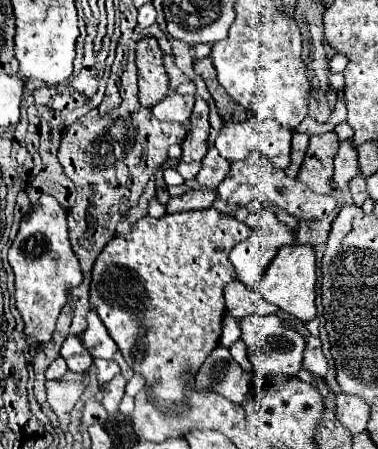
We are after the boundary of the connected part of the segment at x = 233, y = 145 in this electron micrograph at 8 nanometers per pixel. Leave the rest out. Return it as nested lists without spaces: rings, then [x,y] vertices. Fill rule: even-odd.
[[[250,117],[244,123],[226,123],[220,129],[220,135],[214,141],[214,147],[220,151],[220,155],[228,161],[240,161],[252,155],[254,151],[264,153],[274,165],[280,169],[286,169],[290,163],[290,141],[292,141],[292,129],[284,129],[282,125],[276,125],[276,121],[260,119],[260,117]]]

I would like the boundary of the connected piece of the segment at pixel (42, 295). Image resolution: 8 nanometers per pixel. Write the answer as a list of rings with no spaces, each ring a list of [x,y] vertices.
[[[42,195],[32,211],[22,219],[18,235],[8,249],[8,261],[14,271],[16,309],[24,319],[24,333],[36,337],[38,343],[48,343],[56,329],[56,319],[68,301],[70,289],[84,279],[80,261],[72,251],[64,207],[52,197]]]

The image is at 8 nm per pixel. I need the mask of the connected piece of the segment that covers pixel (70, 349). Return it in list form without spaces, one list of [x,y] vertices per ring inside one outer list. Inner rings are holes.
[[[70,335],[64,341],[60,355],[66,359],[68,369],[76,373],[86,373],[94,363],[94,357],[88,353],[88,349],[84,349],[84,343],[80,341],[78,335]]]

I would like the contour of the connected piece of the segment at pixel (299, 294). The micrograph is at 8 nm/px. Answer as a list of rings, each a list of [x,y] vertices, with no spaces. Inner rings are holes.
[[[288,245],[282,247],[276,257],[270,261],[268,271],[264,273],[262,281],[260,281],[260,293],[262,297],[276,305],[278,309],[292,313],[294,317],[298,317],[300,321],[310,321],[316,317],[316,263],[314,263],[314,249],[310,245]]]

